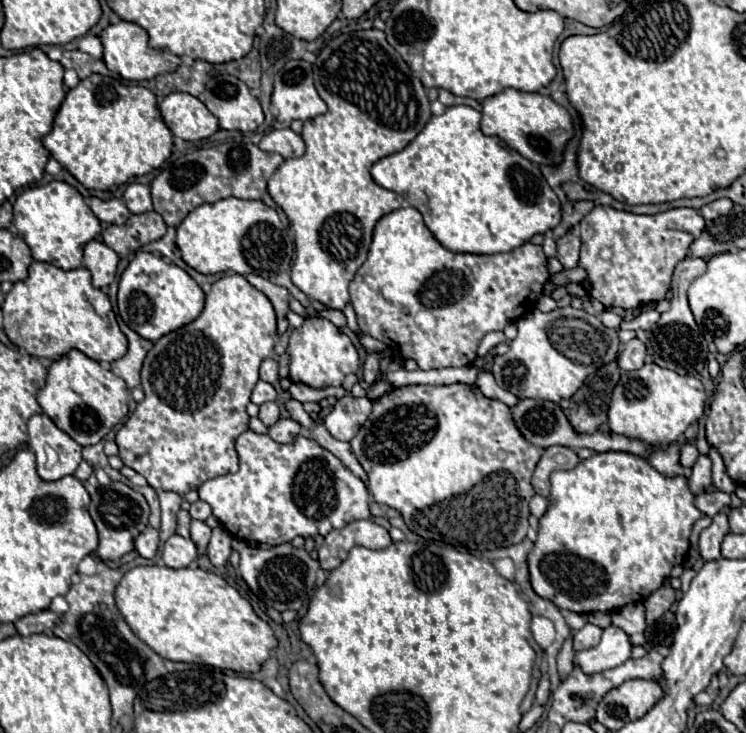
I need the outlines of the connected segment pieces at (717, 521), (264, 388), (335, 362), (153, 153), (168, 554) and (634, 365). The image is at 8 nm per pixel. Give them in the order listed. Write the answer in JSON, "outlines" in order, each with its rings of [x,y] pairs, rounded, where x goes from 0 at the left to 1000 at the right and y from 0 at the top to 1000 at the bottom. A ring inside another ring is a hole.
{"outlines":[[[[960,701],[954,707],[954,715],[941,723],[938,729],[938,756],[944,764],[962,764],[965,761],[965,742],[968,742],[968,734],[976,729],[976,704],[973,701]]],[[[349,518],[349,521],[340,527],[338,548],[349,554],[349,551],[362,548],[362,546],[370,546],[370,532],[367,532],[367,527],[359,524],[359,521],[351,521],[351,518]]],[[[413,434],[402,447],[394,447],[383,483],[389,486],[389,518],[405,521],[424,532],[458,527],[461,513],[483,502],[483,488],[472,464],[437,434]]],[[[123,101],[91,123],[59,199],[113,256],[147,259],[214,229],[231,207],[233,186],[220,169],[209,131],[188,115]]],[[[233,729],[220,742],[217,764],[225,775],[252,775],[252,769],[263,764],[263,742],[257,737]]],[[[850,461],[834,472],[834,477],[828,483],[828,502],[836,508],[858,505],[858,499],[863,499],[863,488],[866,488],[863,469],[855,461]]]]}

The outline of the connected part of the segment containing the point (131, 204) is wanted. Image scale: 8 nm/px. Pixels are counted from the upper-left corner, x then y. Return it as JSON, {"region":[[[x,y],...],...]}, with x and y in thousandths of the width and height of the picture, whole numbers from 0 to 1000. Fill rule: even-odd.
{"region":[[[185,248],[172,251],[166,262],[166,278],[177,292],[193,292],[204,286],[204,270],[201,270],[201,256]]]}

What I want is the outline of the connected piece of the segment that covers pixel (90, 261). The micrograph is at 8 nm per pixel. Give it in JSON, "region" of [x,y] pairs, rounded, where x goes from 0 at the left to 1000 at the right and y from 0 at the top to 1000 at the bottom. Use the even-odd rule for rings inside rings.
{"region":[[[123,327],[113,336],[113,366],[123,371],[123,387],[129,393],[142,393],[155,379],[158,347],[139,336],[139,330]]]}

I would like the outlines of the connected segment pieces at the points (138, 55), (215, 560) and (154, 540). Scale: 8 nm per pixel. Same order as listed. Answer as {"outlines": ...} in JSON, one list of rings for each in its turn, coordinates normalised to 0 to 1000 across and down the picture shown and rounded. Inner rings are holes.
{"outlines":[[[[158,30],[158,33],[147,33],[137,46],[134,55],[139,60],[139,85],[145,90],[145,95],[161,101],[166,109],[174,112],[188,112],[188,109],[201,109],[217,98],[236,98],[236,93],[241,90],[241,79],[223,71],[223,68],[209,68],[201,65],[198,60],[198,44],[177,30]]],[[[292,718],[292,720],[284,723],[284,734],[282,734],[282,742],[279,742],[276,753],[279,753],[282,767],[290,775],[295,775],[295,772],[303,769],[308,753],[311,753],[308,739],[311,739],[311,729],[306,729],[306,723],[300,723],[298,718]]],[[[196,718],[196,723],[182,734],[182,753],[190,761],[206,761],[209,750],[212,750],[212,723],[206,723],[204,718]]]]}

